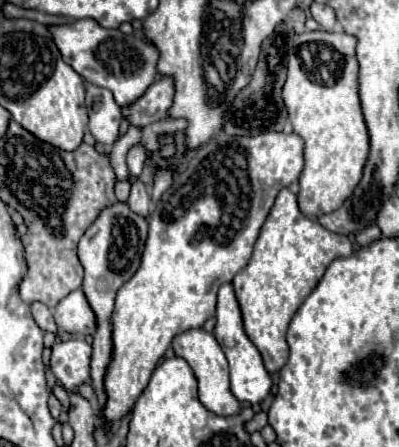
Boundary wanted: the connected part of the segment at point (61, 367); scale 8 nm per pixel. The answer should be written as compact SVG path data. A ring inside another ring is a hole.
M84 339L60 341L52 347L52 373L68 391L90 379L90 355L92 345Z

